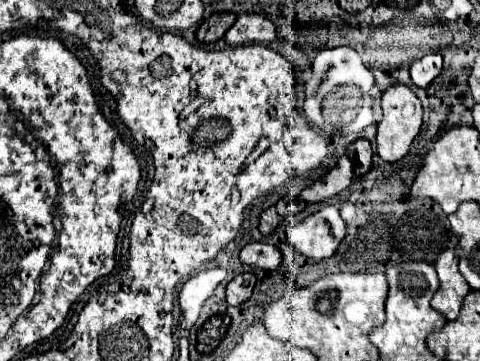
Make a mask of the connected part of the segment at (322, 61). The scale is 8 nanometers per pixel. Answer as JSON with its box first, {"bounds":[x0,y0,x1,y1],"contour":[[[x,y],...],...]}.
{"bounds":[305,46,375,132],"contour":[[[347,46],[321,50],[313,60],[313,78],[305,82],[305,116],[319,128],[333,128],[337,132],[361,132],[371,124],[371,88],[375,86],[371,70],[363,64],[361,56]]]}

